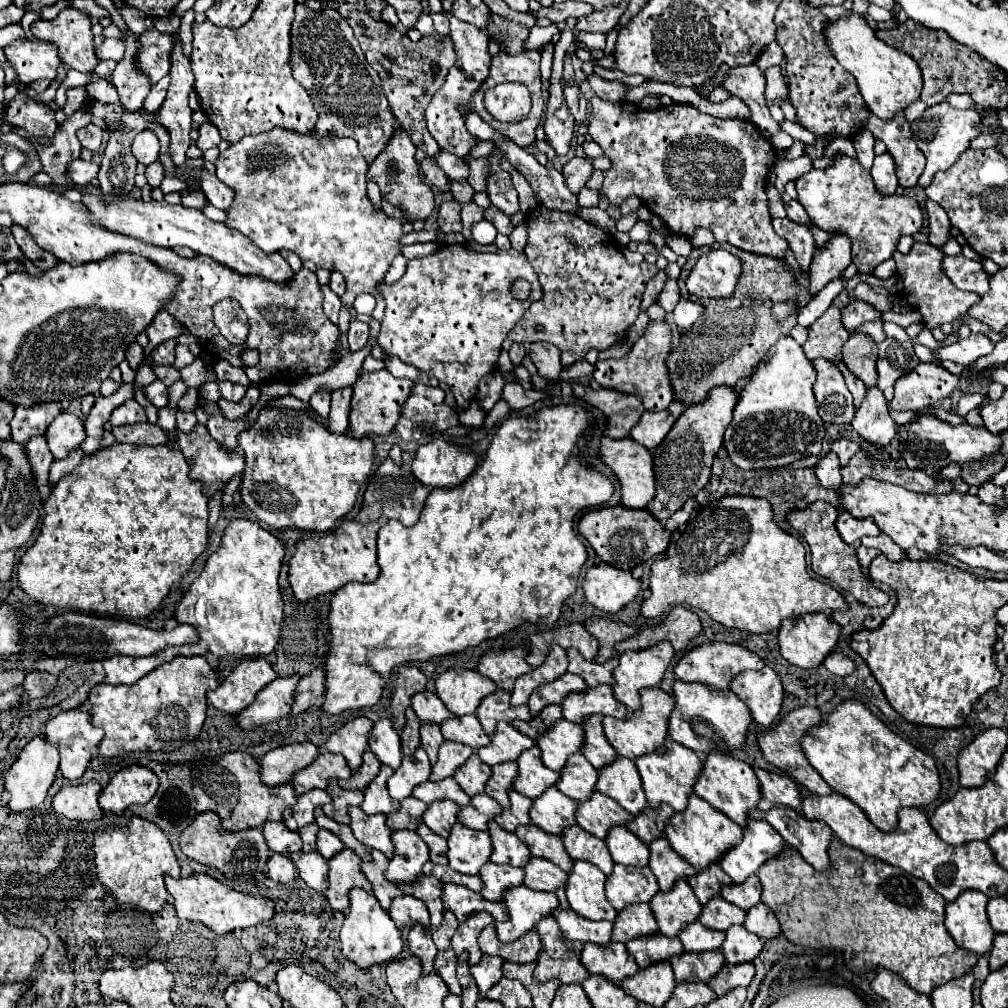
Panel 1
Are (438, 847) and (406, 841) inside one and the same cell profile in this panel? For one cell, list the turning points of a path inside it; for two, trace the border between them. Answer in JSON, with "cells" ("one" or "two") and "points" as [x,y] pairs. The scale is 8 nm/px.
{"cells":"two","points":[[416,831],[420,835],[420,838],[422,838],[422,840],[428,845],[429,861]]}

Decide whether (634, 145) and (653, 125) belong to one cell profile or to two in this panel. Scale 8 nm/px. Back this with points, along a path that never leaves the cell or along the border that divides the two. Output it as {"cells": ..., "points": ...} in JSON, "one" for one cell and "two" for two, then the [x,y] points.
{"cells":"one","points":[[635,143]]}

